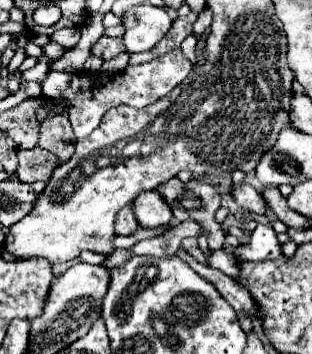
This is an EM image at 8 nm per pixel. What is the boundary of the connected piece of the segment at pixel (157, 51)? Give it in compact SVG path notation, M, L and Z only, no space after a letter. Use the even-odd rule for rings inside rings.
M190 12L186 18L176 18L176 20L172 22L168 34L158 42L158 46L154 46L154 48L148 50L148 52L132 54L128 64L130 64L130 66L134 66L134 64L144 64L144 62L150 62L152 58L156 58L156 56L160 56L160 54L166 54L168 50L180 48L182 40L192 34L192 26L194 26L196 18L198 18L198 12Z

